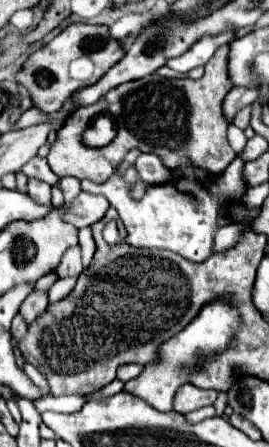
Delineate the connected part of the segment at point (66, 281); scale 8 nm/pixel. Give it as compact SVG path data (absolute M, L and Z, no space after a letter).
M58 278L50 288L50 302L62 300L66 294L70 294L74 284L76 284L76 278Z

